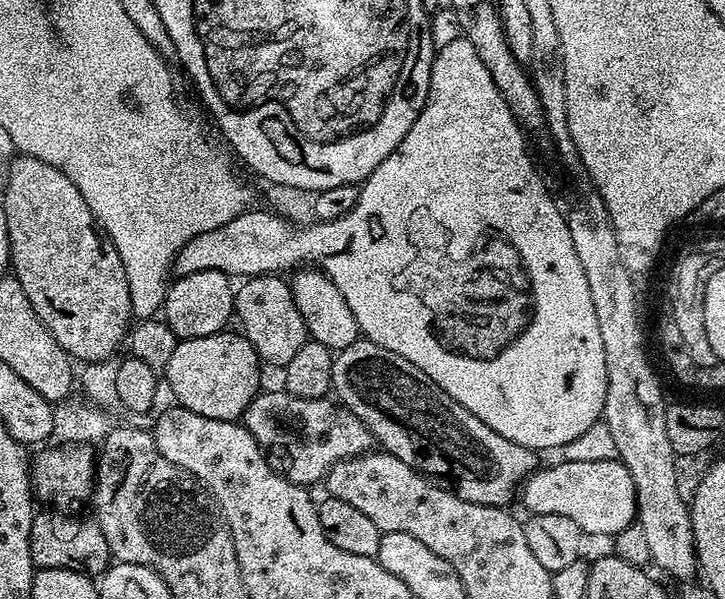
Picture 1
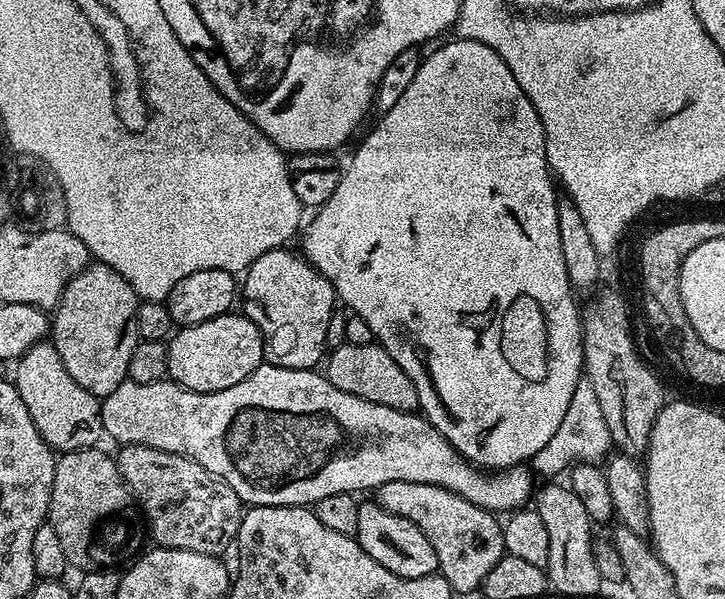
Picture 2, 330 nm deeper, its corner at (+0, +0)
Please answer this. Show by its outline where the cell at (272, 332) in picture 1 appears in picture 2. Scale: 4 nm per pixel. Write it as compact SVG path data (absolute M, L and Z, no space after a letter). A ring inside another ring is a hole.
M287 247L270 250L243 273L242 312L262 334L267 363L294 370L312 370L326 356L326 326L330 326L332 313L338 308L336 291L303 255L288 251Z

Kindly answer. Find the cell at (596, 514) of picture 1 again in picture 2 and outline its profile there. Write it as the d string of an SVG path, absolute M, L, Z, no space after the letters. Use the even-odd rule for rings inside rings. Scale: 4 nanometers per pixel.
M265 362L254 370L254 374L250 374L245 380L238 382L238 386L230 386L230 390L218 390L217 392L195 392L189 388L182 387L181 384L172 383L171 379L168 378L158 382L150 382L149 384L127 379L122 386L118 386L118 390L114 390L114 394L103 397L100 406L102 426L107 435L110 434L117 440L117 445L145 444L163 452L173 452L179 456L187 456L189 460L200 464L207 472L214 474L222 482L230 485L234 490L234 494L238 494L240 501L248 506L259 506L262 508L311 506L318 502L318 498L327 498L330 494L338 494L339 492L361 494L360 492L366 491L367 488L375 490L386 482L426 482L434 486L442 486L446 490L466 498L466 502L474 502L474 506L482 506L482 510L493 514L501 514L500 512L511 514L523 509L527 505L524 503L527 500L529 503L533 499L534 487L532 488L532 480L534 481L534 476L527 467L517 466L515 468L501 468L499 470L478 468L462 454L458 454L458 450L454 450L454 446L450 446L450 442L446 442L446 438L442 438L442 434L438 434L438 430L434 430L434 426L430 421L425 420L423 415L416 412L390 410L390 406L378 406L378 402L366 402L366 398L358 398L354 394L346 394L346 390L338 390L338 386L334 386L329 382L327 375L320 373L319 376L318 373L319 371L307 368L294 370L293 368L283 368L282 366L274 366Z

